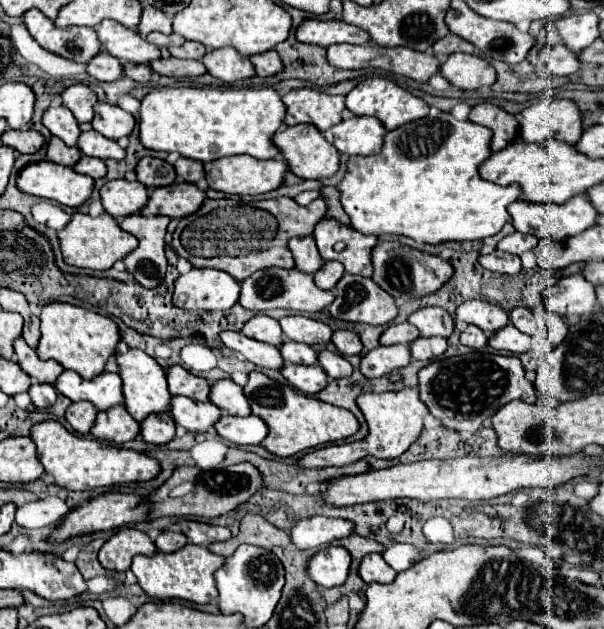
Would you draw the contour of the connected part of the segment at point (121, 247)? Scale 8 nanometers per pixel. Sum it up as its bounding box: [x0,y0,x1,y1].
[57,212,137,270]

